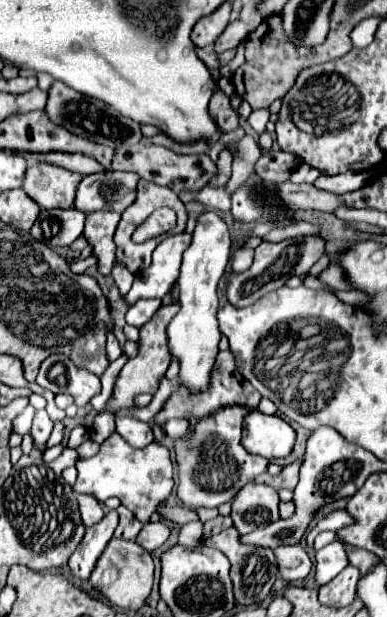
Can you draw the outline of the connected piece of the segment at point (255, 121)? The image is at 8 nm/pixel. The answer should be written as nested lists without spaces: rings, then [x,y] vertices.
[[[252,111],[250,115],[250,125],[256,133],[264,133],[266,131],[266,123],[268,123],[268,117],[270,117],[270,111]]]

